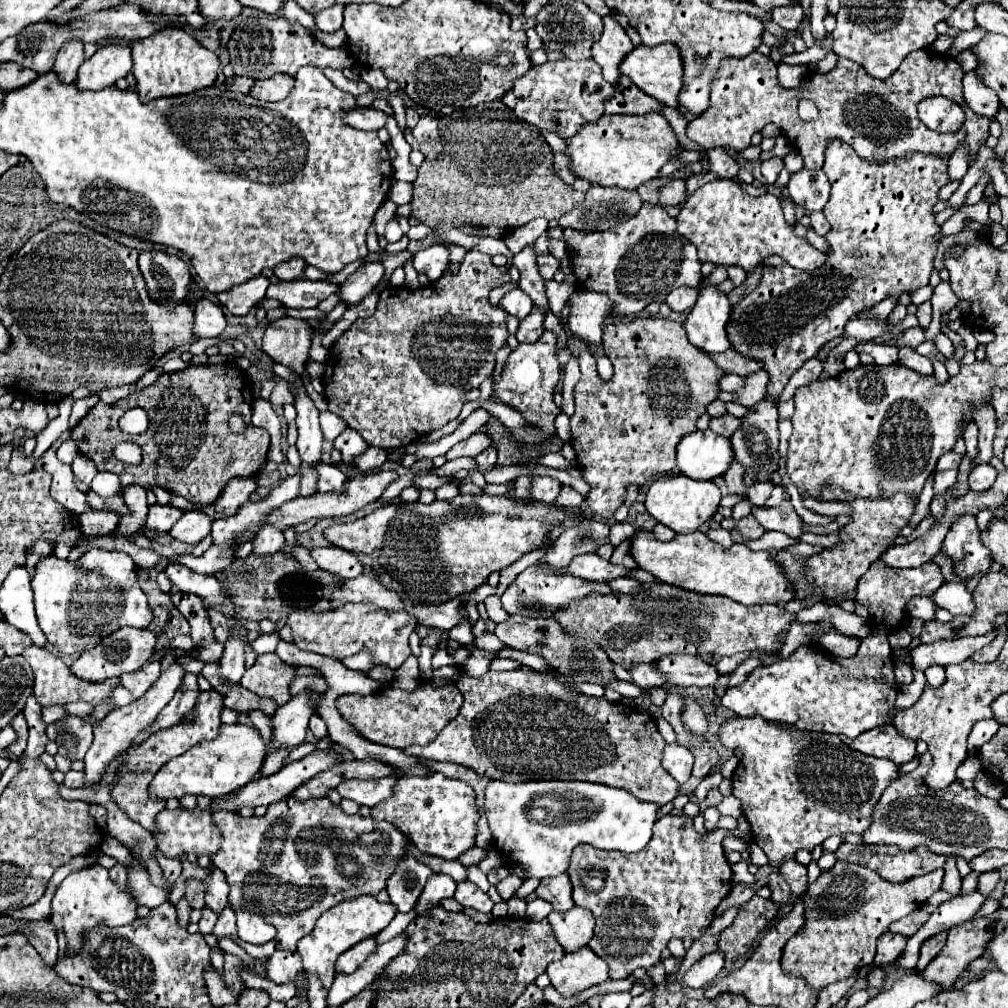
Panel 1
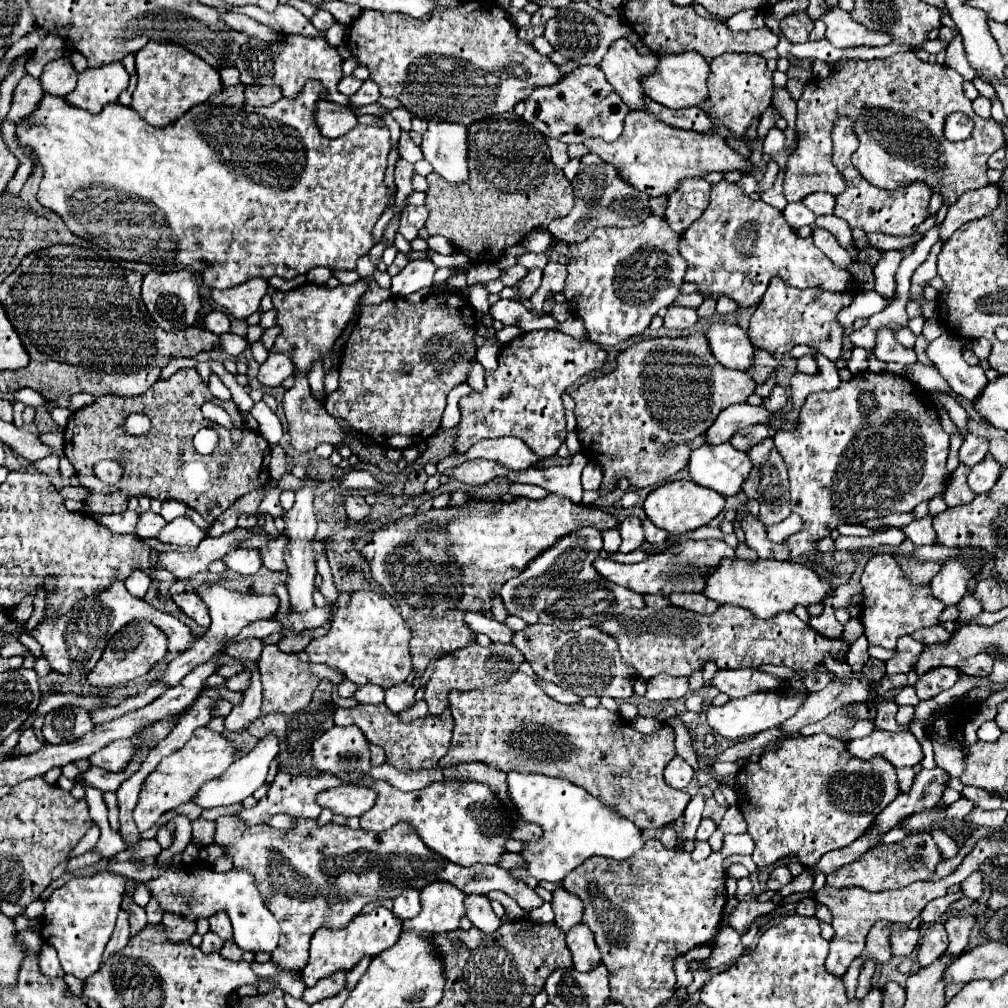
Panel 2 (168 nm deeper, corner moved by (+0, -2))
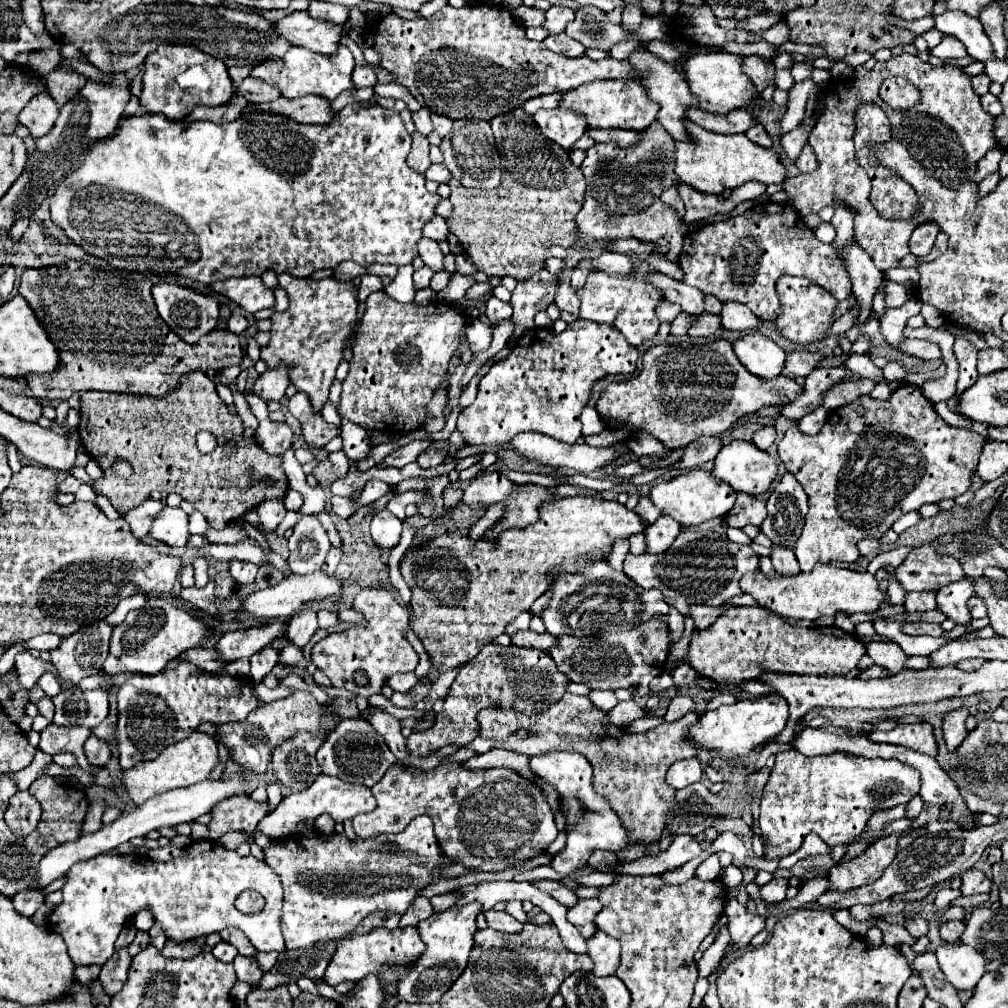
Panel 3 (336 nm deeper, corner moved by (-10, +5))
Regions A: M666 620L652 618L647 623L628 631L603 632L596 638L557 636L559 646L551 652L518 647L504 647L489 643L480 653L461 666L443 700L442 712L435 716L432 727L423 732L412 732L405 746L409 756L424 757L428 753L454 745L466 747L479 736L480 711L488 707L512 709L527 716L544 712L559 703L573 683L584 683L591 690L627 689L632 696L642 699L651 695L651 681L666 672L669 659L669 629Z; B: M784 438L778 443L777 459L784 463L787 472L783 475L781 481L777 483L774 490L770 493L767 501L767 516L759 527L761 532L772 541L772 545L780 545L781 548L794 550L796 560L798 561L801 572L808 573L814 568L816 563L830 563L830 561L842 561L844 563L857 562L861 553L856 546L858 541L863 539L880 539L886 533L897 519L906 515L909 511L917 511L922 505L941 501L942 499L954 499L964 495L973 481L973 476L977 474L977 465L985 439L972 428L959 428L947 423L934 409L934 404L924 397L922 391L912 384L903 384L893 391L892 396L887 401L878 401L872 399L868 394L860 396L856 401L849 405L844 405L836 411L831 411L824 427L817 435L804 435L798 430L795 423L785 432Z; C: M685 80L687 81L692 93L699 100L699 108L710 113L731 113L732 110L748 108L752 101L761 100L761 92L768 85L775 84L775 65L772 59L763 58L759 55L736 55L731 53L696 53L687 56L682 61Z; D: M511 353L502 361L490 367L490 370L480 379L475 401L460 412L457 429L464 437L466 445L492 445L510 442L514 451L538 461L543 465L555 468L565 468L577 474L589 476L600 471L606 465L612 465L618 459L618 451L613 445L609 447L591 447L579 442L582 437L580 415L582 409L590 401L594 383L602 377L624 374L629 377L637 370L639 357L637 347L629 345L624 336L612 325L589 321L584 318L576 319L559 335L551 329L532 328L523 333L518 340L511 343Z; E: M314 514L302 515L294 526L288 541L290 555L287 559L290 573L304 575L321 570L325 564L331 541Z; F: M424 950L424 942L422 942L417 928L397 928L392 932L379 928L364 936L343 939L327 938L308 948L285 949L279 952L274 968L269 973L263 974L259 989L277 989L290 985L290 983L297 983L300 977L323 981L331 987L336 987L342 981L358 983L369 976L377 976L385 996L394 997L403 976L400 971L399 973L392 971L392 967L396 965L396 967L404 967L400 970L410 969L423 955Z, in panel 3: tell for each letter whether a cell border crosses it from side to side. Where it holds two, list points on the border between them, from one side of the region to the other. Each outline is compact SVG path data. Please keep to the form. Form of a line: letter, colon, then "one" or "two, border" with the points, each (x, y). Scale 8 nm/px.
A: two, border (549, 653), (556, 666), (572, 681)
B: two, border (787, 472), (795, 478), (803, 489), (808, 505), (801, 534), (795, 542), (794, 549)
C: two, border (745, 56), (742, 61), (742, 70), (760, 92)
D: two, border (510, 440), (518, 432), (533, 430), (552, 436), (561, 442), (578, 442)
E: one
F: two, border (342, 939), (336, 945), (322, 980)

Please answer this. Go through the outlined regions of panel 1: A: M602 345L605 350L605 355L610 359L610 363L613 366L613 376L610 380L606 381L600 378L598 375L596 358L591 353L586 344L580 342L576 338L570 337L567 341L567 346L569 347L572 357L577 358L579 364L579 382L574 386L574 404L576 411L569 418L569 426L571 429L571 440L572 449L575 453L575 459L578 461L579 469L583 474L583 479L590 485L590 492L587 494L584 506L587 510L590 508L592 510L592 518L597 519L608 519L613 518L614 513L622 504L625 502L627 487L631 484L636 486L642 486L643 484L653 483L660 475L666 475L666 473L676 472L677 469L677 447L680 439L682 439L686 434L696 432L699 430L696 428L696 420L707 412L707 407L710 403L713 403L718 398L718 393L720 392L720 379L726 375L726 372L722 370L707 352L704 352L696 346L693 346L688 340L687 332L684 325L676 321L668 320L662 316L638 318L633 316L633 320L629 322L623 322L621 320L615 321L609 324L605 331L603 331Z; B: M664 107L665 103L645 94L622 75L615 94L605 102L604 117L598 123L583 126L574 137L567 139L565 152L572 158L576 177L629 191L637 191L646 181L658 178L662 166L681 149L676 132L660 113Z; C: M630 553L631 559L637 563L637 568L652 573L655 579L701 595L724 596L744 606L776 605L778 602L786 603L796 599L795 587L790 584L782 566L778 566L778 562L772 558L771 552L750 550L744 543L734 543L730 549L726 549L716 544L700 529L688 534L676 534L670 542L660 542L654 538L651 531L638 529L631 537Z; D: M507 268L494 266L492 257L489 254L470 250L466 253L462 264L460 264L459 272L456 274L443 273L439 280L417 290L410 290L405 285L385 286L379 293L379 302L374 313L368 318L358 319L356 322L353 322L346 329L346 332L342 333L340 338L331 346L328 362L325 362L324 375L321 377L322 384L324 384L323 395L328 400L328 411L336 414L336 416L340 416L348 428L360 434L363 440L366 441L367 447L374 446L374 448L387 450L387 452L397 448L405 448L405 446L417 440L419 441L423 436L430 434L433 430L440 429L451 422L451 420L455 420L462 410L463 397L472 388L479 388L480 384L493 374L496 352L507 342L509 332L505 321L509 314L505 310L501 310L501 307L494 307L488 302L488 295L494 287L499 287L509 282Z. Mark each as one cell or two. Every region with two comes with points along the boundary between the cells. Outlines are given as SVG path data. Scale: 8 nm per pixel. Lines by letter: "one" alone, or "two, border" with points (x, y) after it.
A: one
B: two, border (605, 113), (632, 114), (659, 113)
C: one
D: one

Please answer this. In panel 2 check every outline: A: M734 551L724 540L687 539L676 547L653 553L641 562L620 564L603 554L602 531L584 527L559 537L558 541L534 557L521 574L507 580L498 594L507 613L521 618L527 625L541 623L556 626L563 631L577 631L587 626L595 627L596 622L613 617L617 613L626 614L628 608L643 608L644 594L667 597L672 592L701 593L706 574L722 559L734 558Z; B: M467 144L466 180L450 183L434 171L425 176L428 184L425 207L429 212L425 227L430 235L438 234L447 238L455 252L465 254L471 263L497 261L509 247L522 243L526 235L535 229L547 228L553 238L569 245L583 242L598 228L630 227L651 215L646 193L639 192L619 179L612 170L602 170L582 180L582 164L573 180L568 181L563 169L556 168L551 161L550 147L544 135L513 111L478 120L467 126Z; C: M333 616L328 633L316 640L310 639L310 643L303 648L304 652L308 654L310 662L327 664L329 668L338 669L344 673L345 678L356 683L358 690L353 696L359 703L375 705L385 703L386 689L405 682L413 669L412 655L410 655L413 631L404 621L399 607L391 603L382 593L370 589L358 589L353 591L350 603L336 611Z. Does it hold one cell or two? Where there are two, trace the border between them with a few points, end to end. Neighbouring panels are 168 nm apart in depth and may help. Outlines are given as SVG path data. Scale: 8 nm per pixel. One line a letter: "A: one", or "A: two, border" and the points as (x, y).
A: two, border (602, 554), (593, 560), (592, 566), (594, 569), (603, 578), (636, 591), (641, 595)
B: two, border (571, 181), (573, 205), (564, 216), (557, 217), (547, 227)
C: two, border (358, 687), (368, 682), (376, 683), (385, 689)

